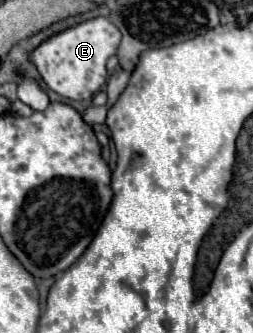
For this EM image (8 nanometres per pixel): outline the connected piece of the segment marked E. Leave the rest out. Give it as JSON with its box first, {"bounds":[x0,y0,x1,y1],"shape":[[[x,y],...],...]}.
{"bounds":[29,17,121,99],"shape":[[[93,17],[89,21],[81,21],[65,31],[59,31],[51,37],[47,37],[45,41],[41,41],[33,51],[29,51],[29,61],[37,67],[41,79],[45,81],[45,85],[55,91],[57,95],[65,97],[65,99],[91,99],[99,89],[101,85],[105,83],[107,79],[107,59],[111,55],[115,55],[117,47],[119,47],[119,41],[121,41],[121,35],[119,35],[119,29],[117,27],[111,27],[111,23],[105,19],[105,17]]]}

